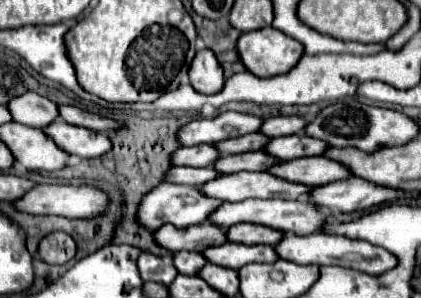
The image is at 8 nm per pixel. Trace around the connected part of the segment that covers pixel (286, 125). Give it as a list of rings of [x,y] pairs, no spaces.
[[[290,115],[290,117],[270,117],[264,121],[262,125],[262,133],[268,135],[268,137],[284,137],[284,135],[294,135],[294,133],[302,133],[304,127],[306,127],[306,119],[304,117],[298,117],[298,115]]]

